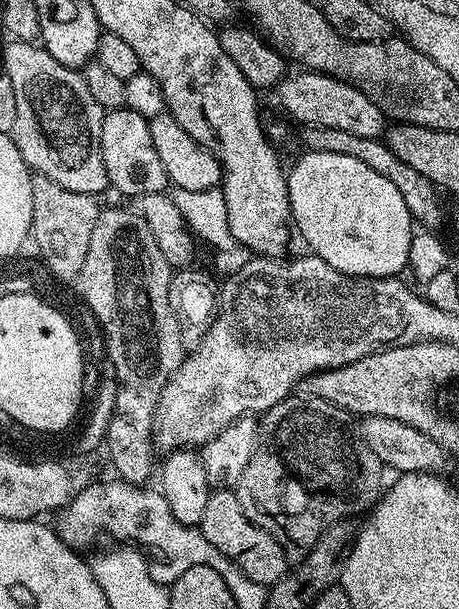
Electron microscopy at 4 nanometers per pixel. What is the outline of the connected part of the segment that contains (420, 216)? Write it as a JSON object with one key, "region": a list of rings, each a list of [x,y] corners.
{"region":[[[308,126],[302,132],[304,133],[304,147],[307,150],[337,152],[341,156],[353,156],[353,160],[361,160],[361,164],[369,164],[369,168],[373,168],[373,172],[381,172],[381,176],[393,180],[393,185],[397,187],[397,192],[401,192],[401,196],[405,200],[405,208],[409,208],[412,219],[420,227],[432,232],[440,229],[438,226],[443,222],[443,202],[439,199],[440,191],[428,178],[421,176],[421,172],[409,168],[409,164],[404,164],[398,156],[393,156],[386,141],[379,138],[353,136],[353,132],[341,132],[337,128],[321,128],[320,126]]]}

